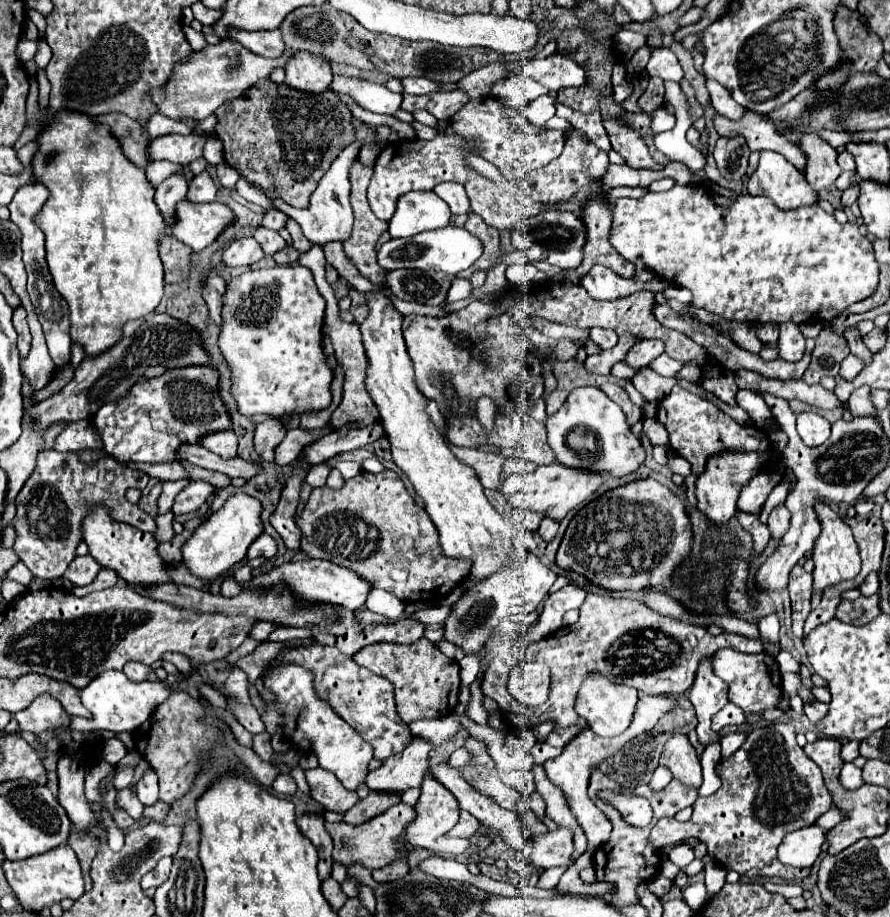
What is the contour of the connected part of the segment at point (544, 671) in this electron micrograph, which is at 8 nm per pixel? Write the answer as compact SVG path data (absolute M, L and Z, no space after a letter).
M541 663L517 665L507 683L509 693L525 707L539 707L549 695L549 669Z

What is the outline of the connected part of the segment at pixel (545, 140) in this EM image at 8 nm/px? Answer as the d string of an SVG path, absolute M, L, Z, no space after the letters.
M493 97L471 99L449 119L449 125L457 135L475 143L477 155L493 163L507 181L523 179L529 171L539 169L549 161L557 159L565 145L563 131L555 131L555 129L541 131L539 127L531 125L523 113L505 107L501 101Z

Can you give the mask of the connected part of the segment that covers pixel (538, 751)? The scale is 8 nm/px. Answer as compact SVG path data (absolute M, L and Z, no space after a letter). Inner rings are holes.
M537 743L533 749L531 749L531 753L533 753L533 757L535 757L535 763L543 763L543 761L547 761L547 759L551 759L551 757L557 757L561 751L559 749L555 749L555 747L551 747L551 745L547 745L547 743Z

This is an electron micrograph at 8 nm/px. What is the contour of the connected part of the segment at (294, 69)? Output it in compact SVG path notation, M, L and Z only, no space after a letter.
M299 51L285 69L285 85L303 93L321 93L333 79L331 67L307 51Z

